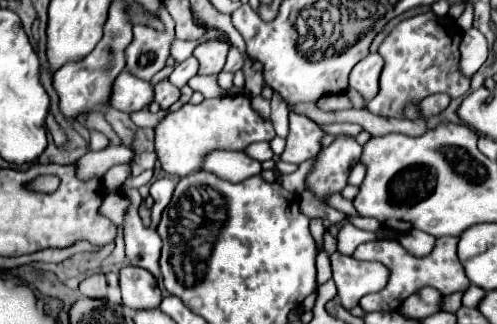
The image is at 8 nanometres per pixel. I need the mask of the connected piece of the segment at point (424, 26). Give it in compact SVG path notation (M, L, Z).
M433 12L413 16L395 26L379 46L379 54L385 60L381 88L379 94L367 104L367 110L385 118L401 118L401 108L409 100L421 102L437 92L445 92L451 98L467 94L469 80L459 72L461 34L463 30L459 30L455 20L439 18Z

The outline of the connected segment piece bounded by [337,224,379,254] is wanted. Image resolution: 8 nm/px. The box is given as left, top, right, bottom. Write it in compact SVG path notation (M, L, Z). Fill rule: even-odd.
M345 224L343 230L339 232L339 252L343 254L353 254L355 248L363 242L369 242L369 240L379 240L379 236L375 232L367 232L367 230L361 230L361 228L355 228L353 224Z

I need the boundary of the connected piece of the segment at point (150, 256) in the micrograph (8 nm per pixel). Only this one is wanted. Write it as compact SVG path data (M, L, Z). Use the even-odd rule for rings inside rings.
M123 190L121 196L129 200L129 208L125 212L125 222L123 222L127 262L149 270L153 276L161 276L161 272L159 272L161 238L157 232L147 230L141 224L139 204L143 202L143 198L137 190Z

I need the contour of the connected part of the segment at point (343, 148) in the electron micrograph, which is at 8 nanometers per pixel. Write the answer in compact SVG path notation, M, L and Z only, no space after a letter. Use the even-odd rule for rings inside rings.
M339 136L331 146L317 154L315 168L307 176L307 188L319 196L341 192L347 186L349 172L359 162L361 152L363 146L359 146L355 138Z

